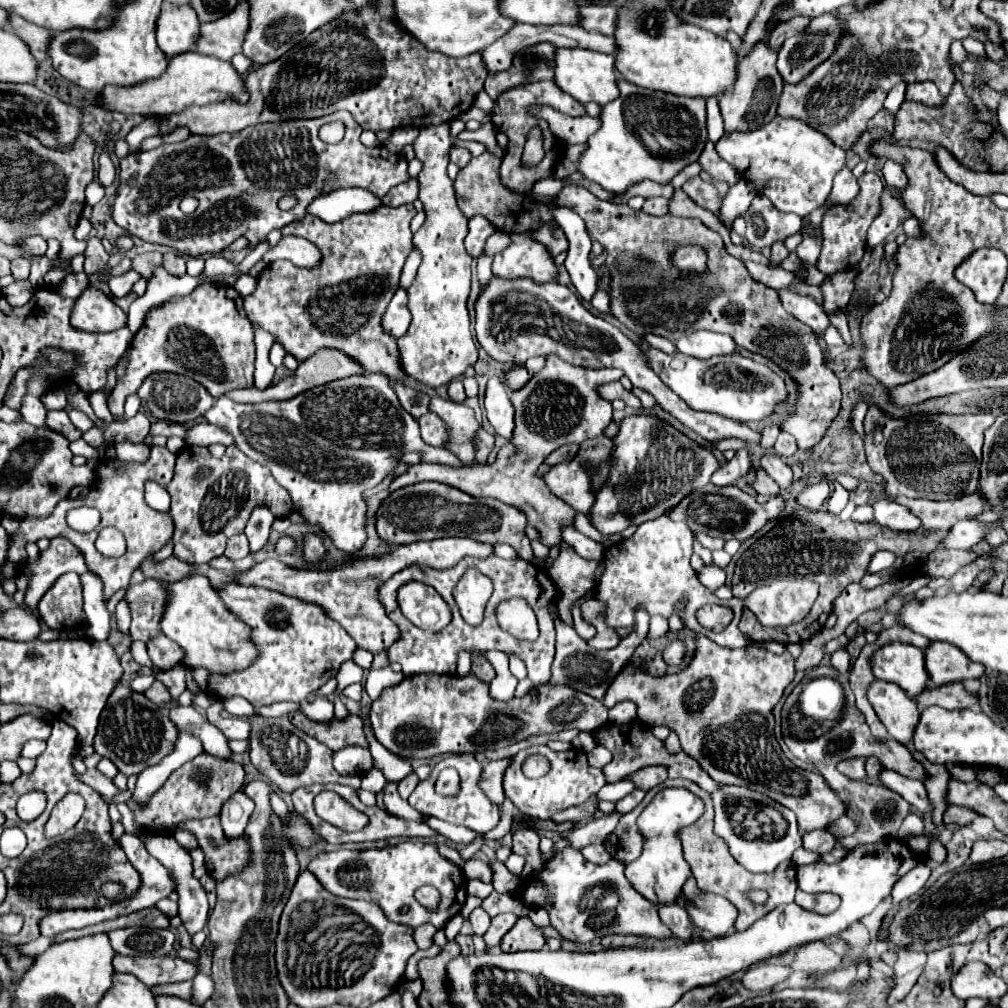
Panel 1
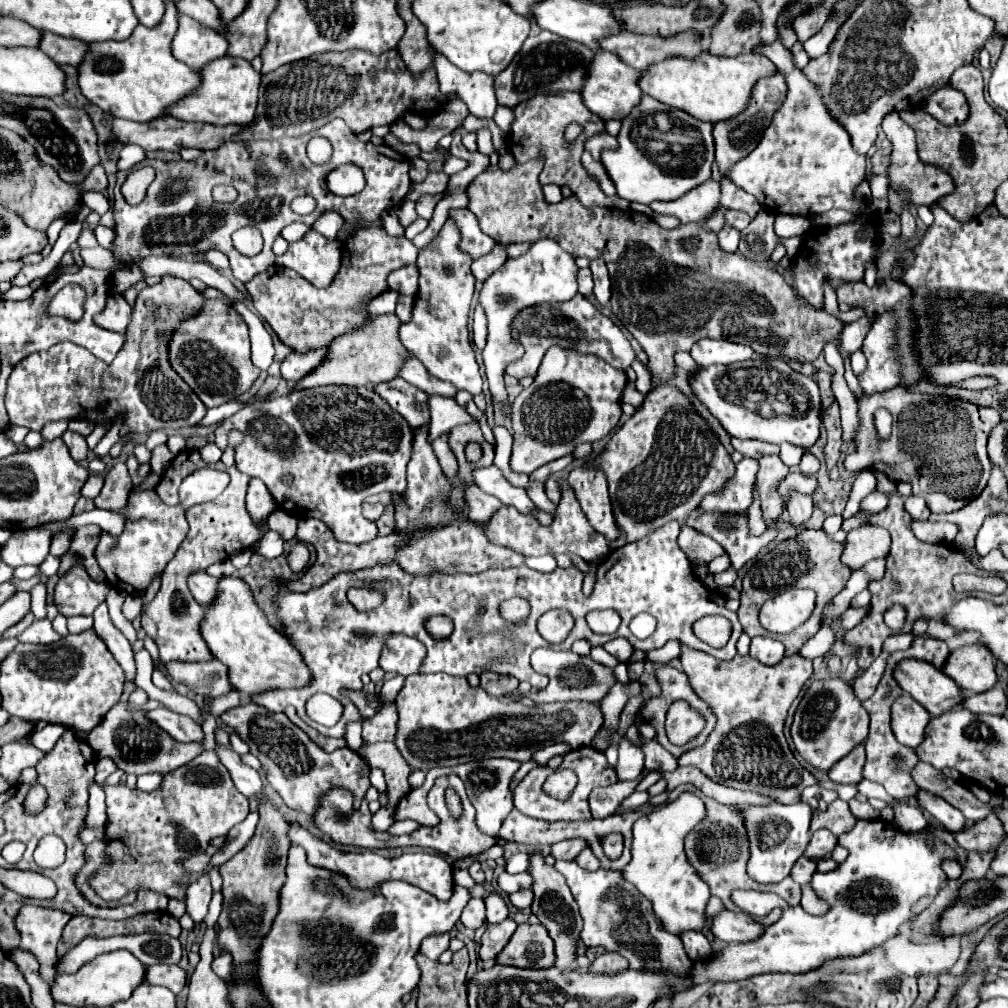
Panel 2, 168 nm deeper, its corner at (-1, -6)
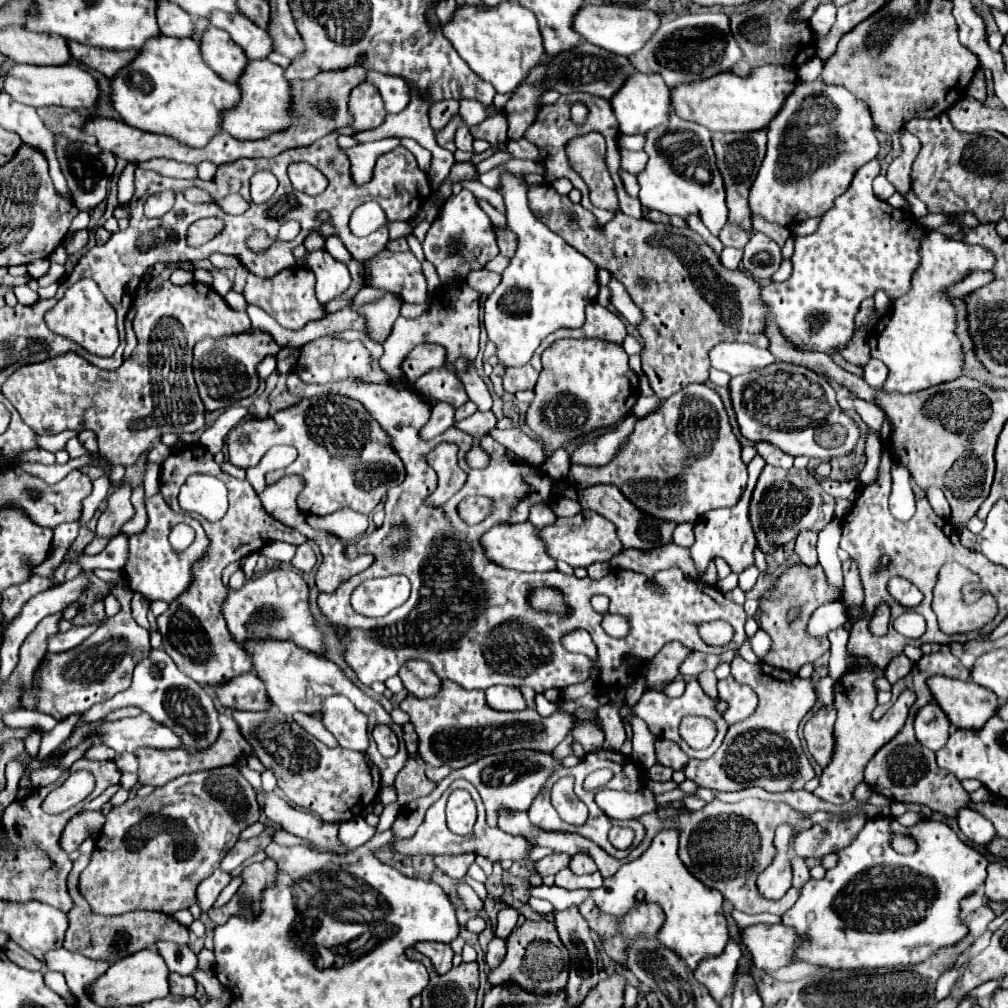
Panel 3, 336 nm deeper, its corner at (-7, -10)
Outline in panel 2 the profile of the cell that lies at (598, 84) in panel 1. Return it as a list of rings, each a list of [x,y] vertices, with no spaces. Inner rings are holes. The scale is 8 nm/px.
[[[606,50],[596,52],[594,58],[590,60],[588,76],[586,76],[584,88],[580,92],[582,100],[584,100],[584,106],[588,110],[592,110],[596,116],[600,116],[602,120],[608,120],[608,118],[622,120],[640,102],[642,90],[638,88],[638,78],[640,78],[640,72],[630,68],[628,64],[624,64],[612,52],[606,52]]]

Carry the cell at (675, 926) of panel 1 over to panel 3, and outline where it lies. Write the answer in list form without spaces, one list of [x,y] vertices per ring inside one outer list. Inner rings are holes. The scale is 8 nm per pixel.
[[[736,934],[726,944],[724,952],[716,958],[706,958],[700,962],[698,970],[694,972],[696,980],[708,988],[712,998],[722,1004],[722,1000],[732,992],[732,976],[736,974],[738,956],[742,956],[742,938]]]

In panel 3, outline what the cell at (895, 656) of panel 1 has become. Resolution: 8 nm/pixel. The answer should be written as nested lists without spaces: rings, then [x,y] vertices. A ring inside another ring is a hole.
[[[932,676],[928,678],[928,686],[934,694],[934,700],[960,730],[984,728],[986,720],[998,714],[998,698],[994,692],[974,682]]]

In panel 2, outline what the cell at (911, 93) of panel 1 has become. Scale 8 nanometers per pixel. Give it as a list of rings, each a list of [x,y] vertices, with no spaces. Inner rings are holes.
[[[944,86],[940,88],[940,92],[934,92],[928,98],[924,112],[934,116],[942,124],[960,124],[968,116],[968,104],[962,92],[954,90],[952,86]]]

